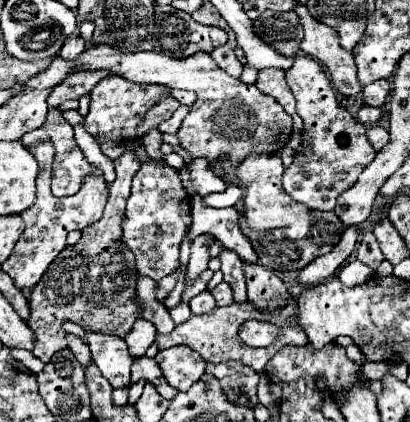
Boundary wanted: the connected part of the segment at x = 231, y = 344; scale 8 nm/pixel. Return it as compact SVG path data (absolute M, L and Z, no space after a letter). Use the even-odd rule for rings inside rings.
M289 298L287 304L283 308L277 308L273 312L263 312L263 310L255 310L255 306L251 306L251 302L233 302L231 306L225 306L225 308L215 308L211 310L211 314L201 314L201 316L191 316L187 322L183 322L181 326L175 326L175 330L171 334L159 334L157 336L157 342L159 342L159 348L171 348L171 346L179 346L179 344L185 344L193 350L197 350L207 362L213 362L213 364L219 364L219 362L229 362L229 360L237 360L249 368L255 368L255 372L263 372L265 370L265 364L269 362L269 358L273 354L277 354L283 346L287 344L295 344L295 346L305 346L307 344L307 338L303 334L303 330L299 326L289 326L291 322L291 314L295 312L295 300ZM251 318L257 318L259 321L277 322L281 324L281 336L265 346L265 348L251 348L247 344L241 342L241 338L237 336L239 332L239 326L245 322L245 320L251 320Z

